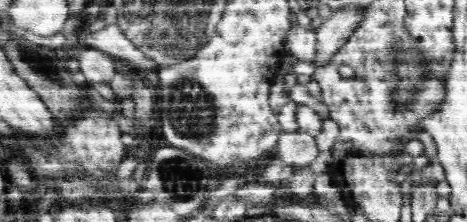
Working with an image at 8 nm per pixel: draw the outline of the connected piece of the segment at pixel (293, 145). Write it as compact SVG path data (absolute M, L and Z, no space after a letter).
M280 132L277 147L274 149L278 157L292 167L309 166L318 157L318 145L307 132Z

